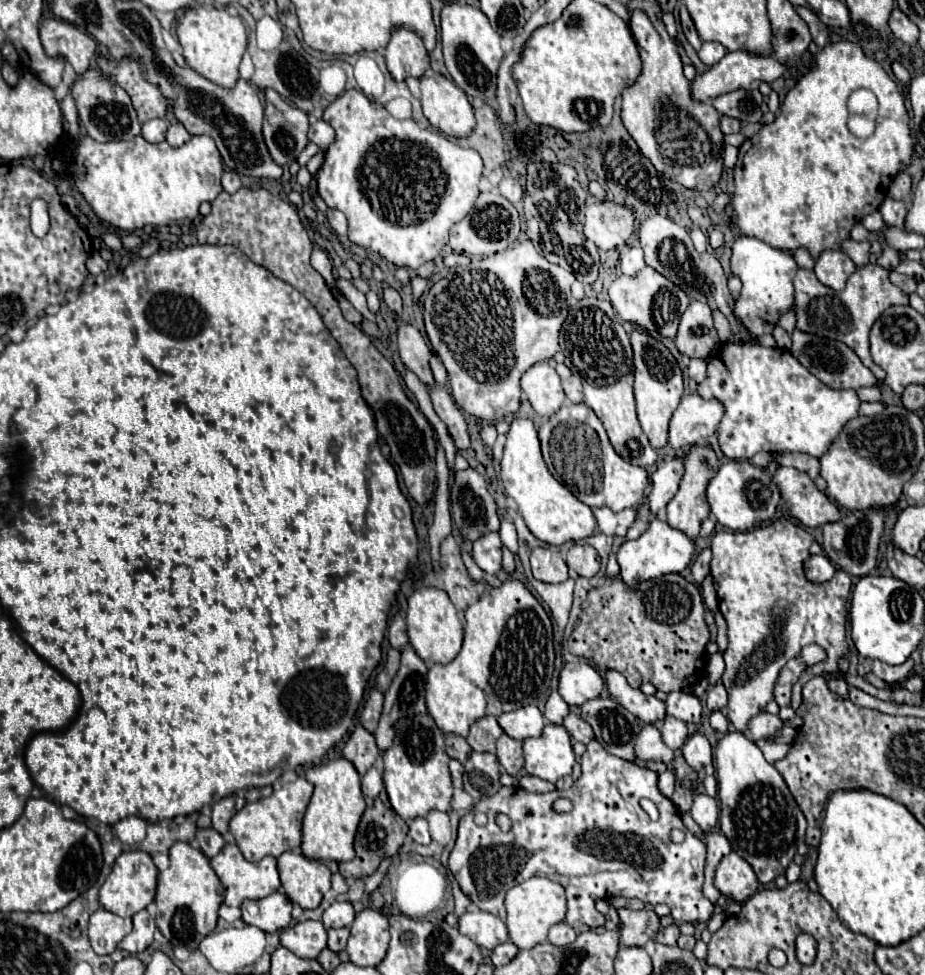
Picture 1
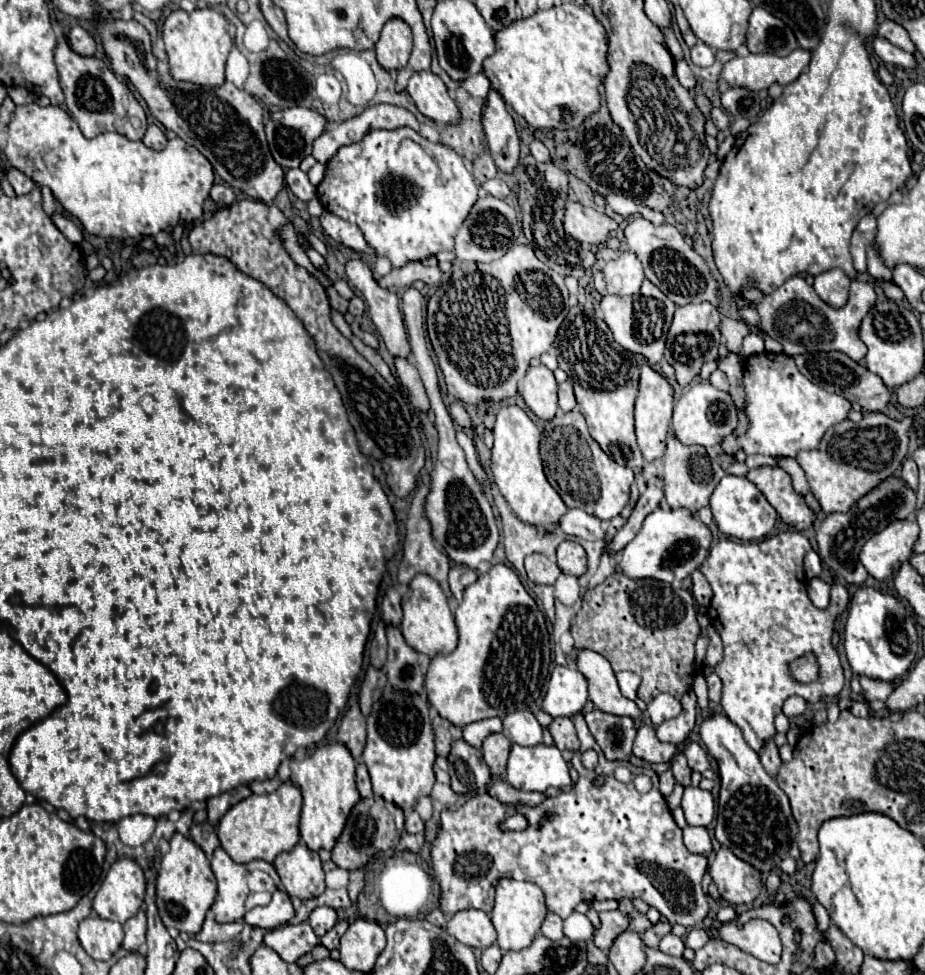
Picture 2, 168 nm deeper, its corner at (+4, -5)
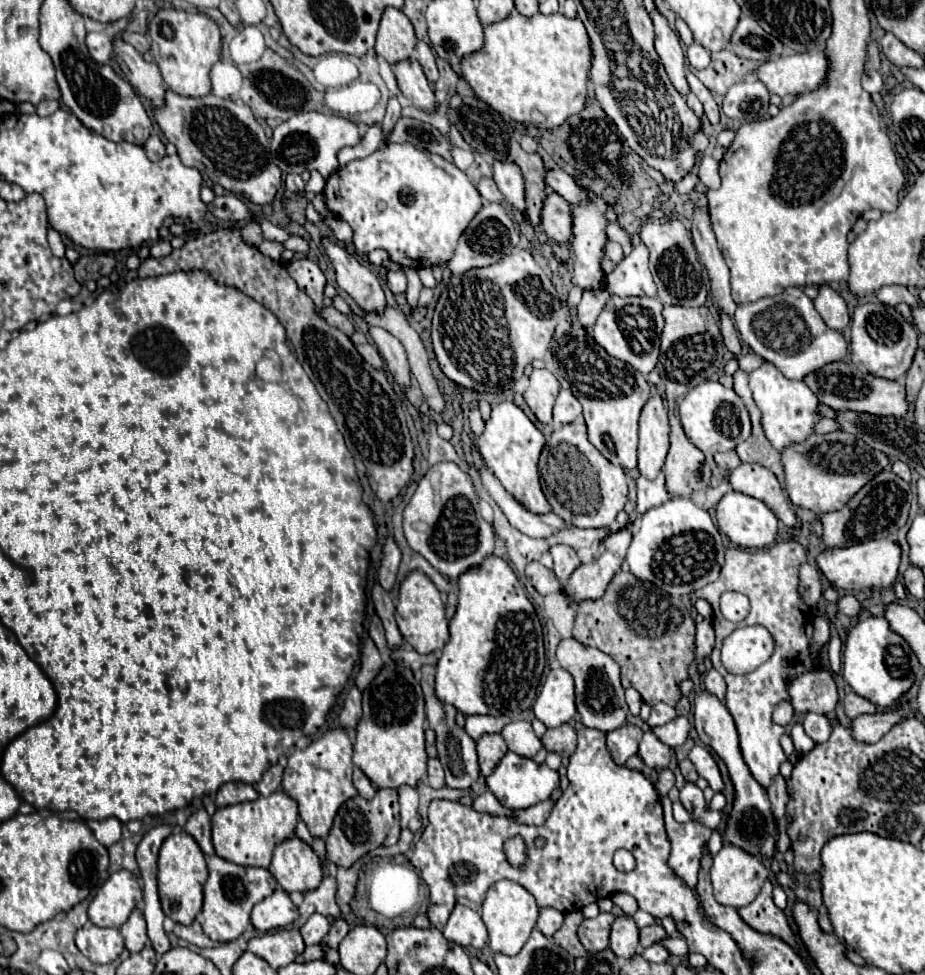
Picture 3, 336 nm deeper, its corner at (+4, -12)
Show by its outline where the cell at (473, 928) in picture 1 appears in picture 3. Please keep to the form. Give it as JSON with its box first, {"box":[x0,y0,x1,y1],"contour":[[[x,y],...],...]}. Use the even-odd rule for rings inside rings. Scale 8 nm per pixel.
{"box":[444,905,488,949],"contour":[[[456,905],[444,927],[444,937],[464,949],[484,949],[488,943],[488,929],[476,911]]]}

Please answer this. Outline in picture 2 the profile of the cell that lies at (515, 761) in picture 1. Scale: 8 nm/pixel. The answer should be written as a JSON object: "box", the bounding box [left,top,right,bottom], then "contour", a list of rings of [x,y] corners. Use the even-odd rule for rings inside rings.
{"box":[482,734,512,778],"contour":[[[492,734],[484,740],[482,754],[484,754],[484,760],[486,760],[492,776],[498,776],[498,778],[504,776],[510,748],[512,748],[512,742],[504,734]]]}

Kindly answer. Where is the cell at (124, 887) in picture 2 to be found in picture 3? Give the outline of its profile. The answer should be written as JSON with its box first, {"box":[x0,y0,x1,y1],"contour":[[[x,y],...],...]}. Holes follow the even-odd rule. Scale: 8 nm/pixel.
{"box":[88,869,142,927],"contour":[[[122,869],[100,887],[88,907],[88,919],[98,927],[122,927],[140,899],[142,889],[136,877]]]}

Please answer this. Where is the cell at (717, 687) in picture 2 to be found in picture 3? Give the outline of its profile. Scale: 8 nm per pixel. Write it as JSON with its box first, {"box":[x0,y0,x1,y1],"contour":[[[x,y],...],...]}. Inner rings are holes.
{"box":[704,669,726,701],"contour":[[[710,669],[710,671],[706,673],[704,685],[706,685],[706,691],[708,691],[708,693],[716,695],[720,701],[724,699],[724,693],[726,693],[726,683],[724,683],[724,679],[720,677],[720,673],[718,673],[716,669]]]}

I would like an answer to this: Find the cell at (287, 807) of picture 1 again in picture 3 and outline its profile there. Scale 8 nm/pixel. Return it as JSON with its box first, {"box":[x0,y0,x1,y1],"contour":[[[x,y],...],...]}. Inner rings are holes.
{"box":[212,791,298,867],"contour":[[[276,791],[256,801],[216,809],[212,817],[212,843],[216,855],[242,867],[270,867],[274,847],[292,839],[298,823],[298,803],[284,791]]]}

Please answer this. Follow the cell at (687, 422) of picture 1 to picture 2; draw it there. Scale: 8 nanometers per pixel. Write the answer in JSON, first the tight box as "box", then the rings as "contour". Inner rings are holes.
{"box":[672,380,736,448],"contour":[[[700,380],[692,384],[674,404],[674,416],[672,416],[672,432],[684,442],[684,444],[700,444],[704,448],[716,446],[734,432],[736,428],[736,406],[728,392],[722,392],[714,388],[710,382]]]}

